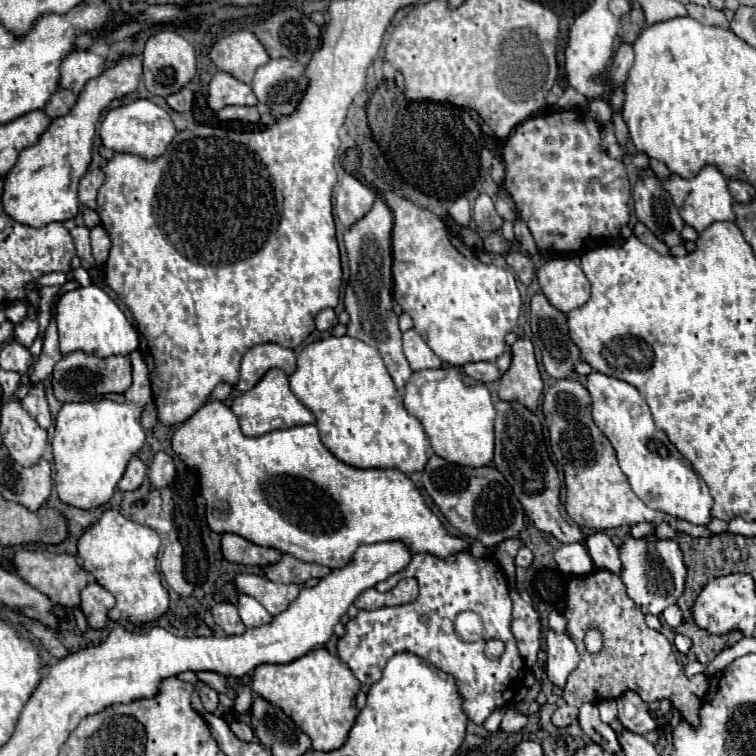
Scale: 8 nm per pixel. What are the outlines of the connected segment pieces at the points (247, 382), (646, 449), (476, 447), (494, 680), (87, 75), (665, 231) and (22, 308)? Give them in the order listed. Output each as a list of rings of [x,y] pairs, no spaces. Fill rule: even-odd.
[[[260,344],[250,348],[242,356],[242,366],[240,366],[240,380],[236,384],[236,390],[246,392],[254,388],[254,384],[270,370],[270,368],[280,368],[286,374],[292,374],[296,368],[296,354],[294,350],[282,348],[278,344]]]
[[[592,372],[588,376],[586,388],[592,396],[592,418],[612,442],[620,468],[636,496],[648,508],[666,512],[674,518],[686,520],[690,524],[710,524],[710,508],[714,504],[710,492],[706,486],[702,488],[692,464],[676,450],[668,436],[654,426],[650,408],[640,392],[628,382],[604,376],[600,372]]]
[[[460,368],[420,370],[410,376],[404,392],[406,410],[416,416],[438,456],[462,466],[486,466],[494,458],[494,420],[492,396],[482,382],[468,378]]]
[[[414,554],[410,564],[396,572],[374,588],[378,592],[388,592],[402,578],[414,576],[420,584],[418,600],[402,606],[384,606],[376,610],[360,610],[356,618],[346,624],[346,636],[338,640],[338,656],[354,676],[360,680],[362,688],[370,688],[380,680],[384,664],[398,652],[416,654],[438,670],[456,676],[458,692],[462,696],[462,710],[468,720],[482,724],[490,712],[502,708],[514,700],[524,682],[526,664],[518,654],[516,640],[510,632],[512,622],[512,600],[508,596],[508,584],[502,568],[492,558],[474,560],[472,554],[454,554],[448,560],[436,558],[432,554]],[[472,610],[482,616],[484,638],[480,642],[462,642],[454,632],[454,618],[458,612]],[[486,640],[502,640],[506,652],[498,660],[484,656]]]
[[[78,50],[66,56],[62,62],[60,86],[80,94],[88,80],[100,76],[106,70],[106,58],[94,54],[92,50]]]
[[[646,176],[634,186],[634,212],[642,224],[668,248],[684,244],[680,232],[684,220],[680,218],[672,198],[662,190],[654,176]]]
[[[14,302],[12,306],[6,308],[6,318],[12,320],[14,324],[22,322],[26,318],[26,314],[28,314],[28,306],[24,302]]]

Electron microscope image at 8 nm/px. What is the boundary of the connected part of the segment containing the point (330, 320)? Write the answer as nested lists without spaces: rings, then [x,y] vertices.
[[[324,308],[318,316],[316,316],[316,328],[318,330],[330,330],[336,324],[336,314],[332,308]]]

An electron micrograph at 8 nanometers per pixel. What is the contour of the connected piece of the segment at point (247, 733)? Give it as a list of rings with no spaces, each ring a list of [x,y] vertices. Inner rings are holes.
[[[230,722],[230,730],[232,730],[240,740],[244,740],[244,742],[252,742],[252,740],[254,740],[252,728],[250,728],[248,724],[244,724],[244,722]]]

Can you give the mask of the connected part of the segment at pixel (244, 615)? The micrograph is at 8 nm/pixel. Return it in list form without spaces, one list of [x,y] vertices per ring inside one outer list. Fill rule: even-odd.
[[[240,594],[240,598],[238,598],[238,612],[240,612],[240,618],[246,628],[256,628],[256,626],[268,624],[272,620],[272,616],[266,612],[266,608],[260,602],[246,594]]]

